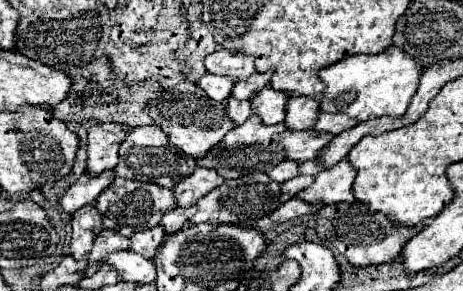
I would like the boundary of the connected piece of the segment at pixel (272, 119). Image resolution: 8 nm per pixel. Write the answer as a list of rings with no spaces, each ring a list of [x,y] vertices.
[[[272,87],[262,89],[256,93],[250,103],[252,103],[252,113],[262,119],[264,125],[276,125],[284,121],[284,105],[288,101],[288,95],[282,91],[274,91]]]

